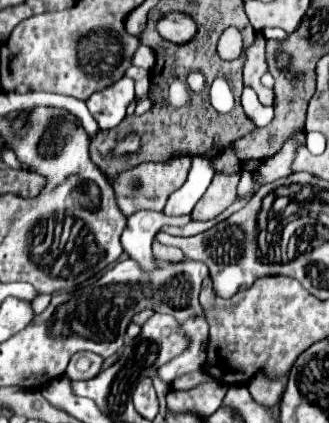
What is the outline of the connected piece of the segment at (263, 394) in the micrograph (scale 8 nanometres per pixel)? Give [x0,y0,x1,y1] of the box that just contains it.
[248,375,286,407]

